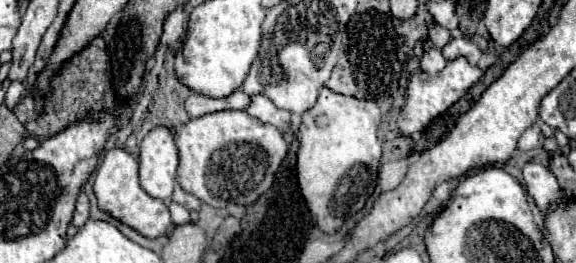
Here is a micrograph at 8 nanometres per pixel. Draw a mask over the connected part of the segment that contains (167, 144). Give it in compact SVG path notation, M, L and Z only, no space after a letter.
M155 126L141 142L139 178L147 194L159 200L169 200L177 182L179 154L175 134L167 126Z

